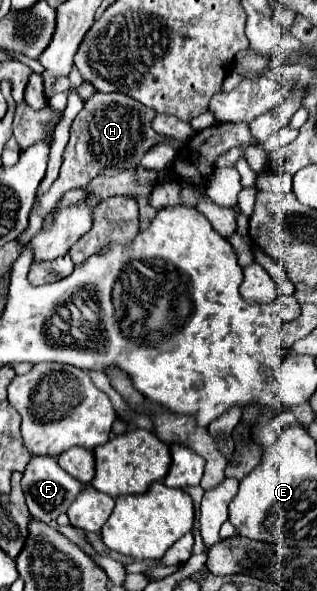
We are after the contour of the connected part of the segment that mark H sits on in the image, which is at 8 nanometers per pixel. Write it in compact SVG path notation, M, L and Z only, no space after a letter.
M94 92L84 102L84 108L78 112L78 116L72 122L70 142L64 150L64 162L60 168L60 176L56 178L56 182L50 186L48 192L38 196L36 206L30 214L30 224L28 224L26 232L22 232L22 236L18 236L18 242L28 244L36 236L36 232L42 228L44 216L56 208L56 204L62 200L62 196L68 190L82 188L86 182L90 182L98 174L112 176L112 174L124 172L126 168L136 168L140 164L142 156L154 144L164 140L164 136L156 134L150 126L154 116L156 116L156 112L152 108L136 102L134 98L130 98L126 94Z

